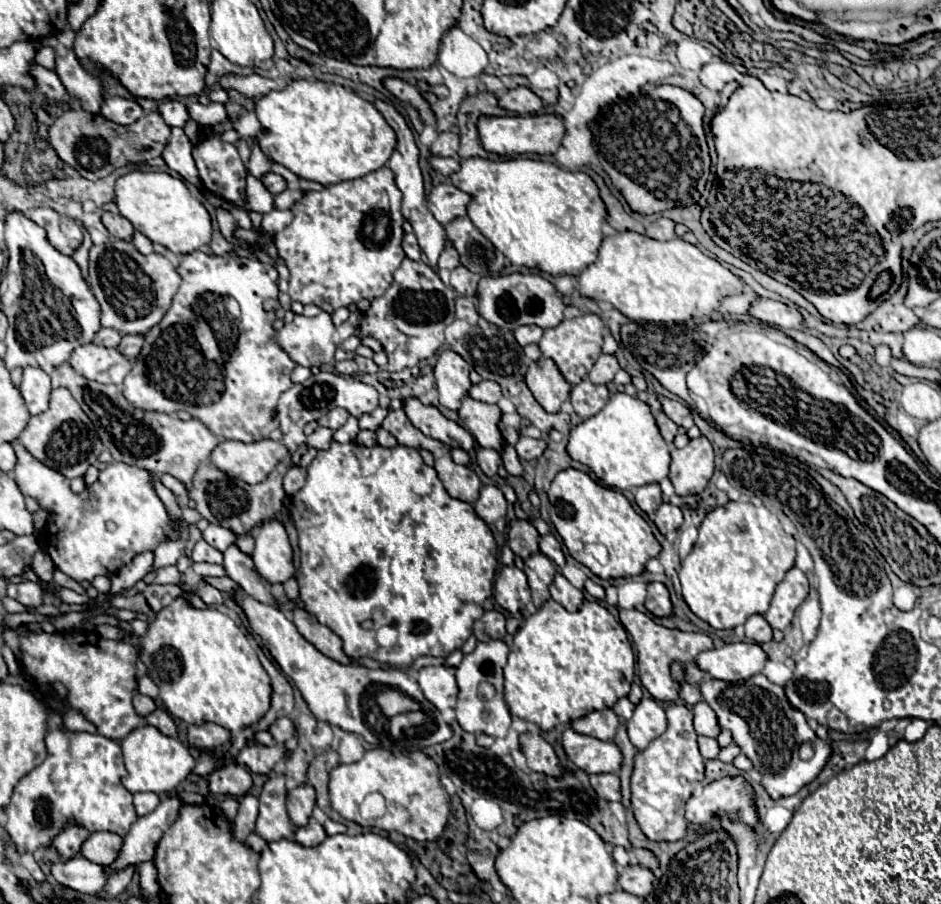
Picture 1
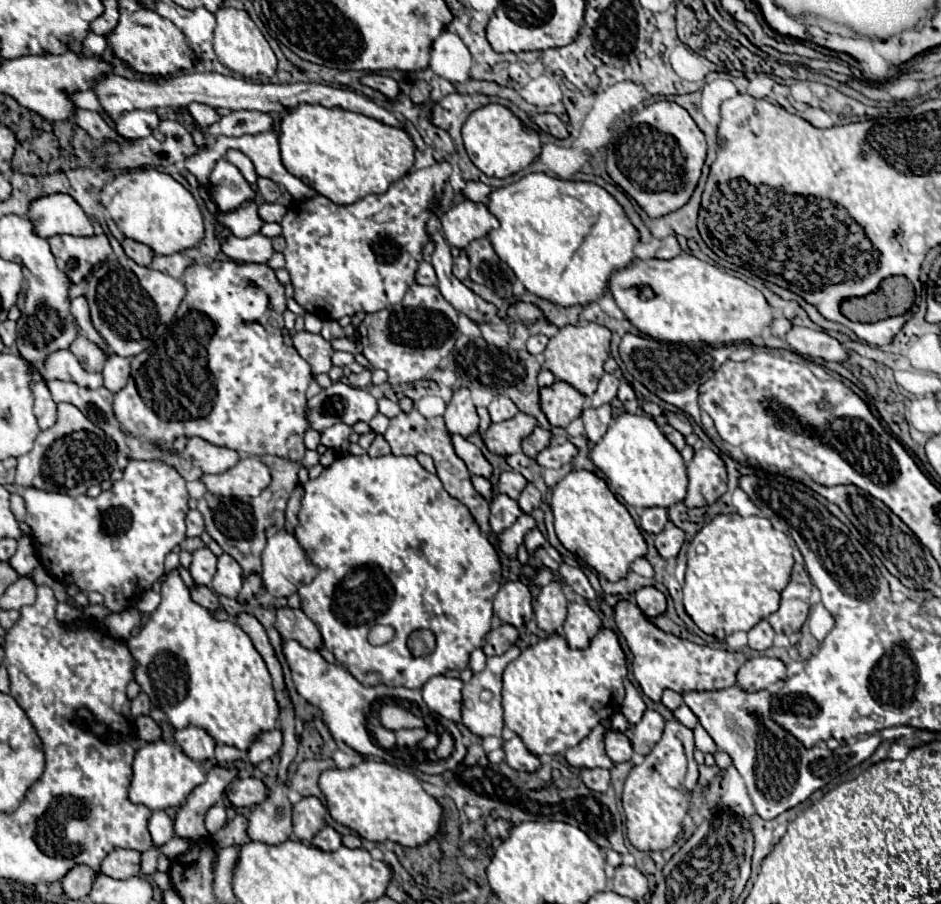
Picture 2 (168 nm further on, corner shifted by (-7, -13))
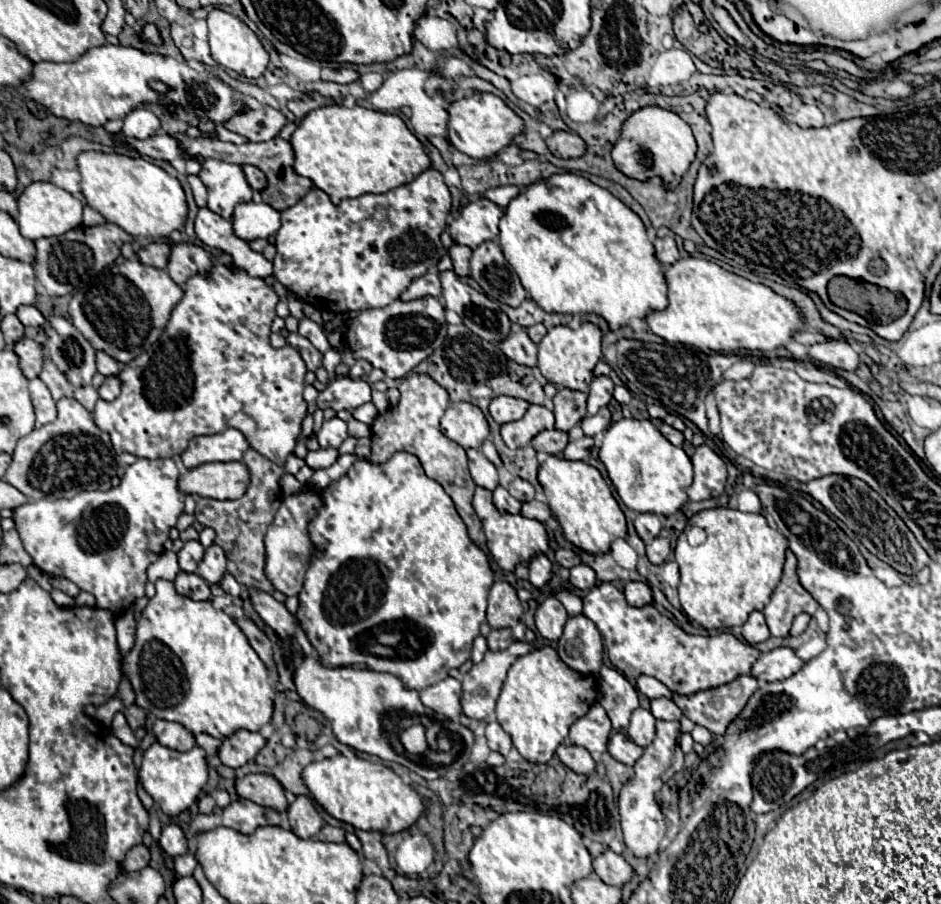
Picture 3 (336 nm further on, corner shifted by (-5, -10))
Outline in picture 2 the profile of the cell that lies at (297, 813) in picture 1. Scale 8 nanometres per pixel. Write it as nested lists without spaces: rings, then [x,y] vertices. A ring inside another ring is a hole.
[[[302,797],[292,809],[292,825],[294,835],[300,841],[310,843],[312,837],[324,827],[326,809],[316,797]]]

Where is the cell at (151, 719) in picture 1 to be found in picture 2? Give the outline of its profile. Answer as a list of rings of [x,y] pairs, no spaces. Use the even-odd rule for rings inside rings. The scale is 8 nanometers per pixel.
[[[150,715],[136,717],[136,719],[134,719],[134,725],[136,725],[136,735],[138,735],[142,741],[158,741],[158,739],[162,737],[162,731],[160,731],[158,723],[156,723]]]

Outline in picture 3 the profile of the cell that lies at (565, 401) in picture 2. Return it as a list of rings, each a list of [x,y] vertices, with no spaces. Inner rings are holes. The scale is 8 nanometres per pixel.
[[[562,388],[552,398],[554,402],[554,416],[556,416],[556,430],[570,430],[586,416],[586,394],[570,388]]]

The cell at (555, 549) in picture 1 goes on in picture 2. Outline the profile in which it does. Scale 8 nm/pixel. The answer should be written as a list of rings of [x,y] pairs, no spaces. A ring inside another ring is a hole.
[[[564,563],[564,565],[558,569],[558,573],[560,573],[560,577],[562,577],[578,595],[582,595],[584,599],[594,599],[594,597],[596,597],[594,589],[592,589],[592,585],[590,585],[590,581],[588,581],[588,577],[586,577],[578,567],[570,567],[570,565]]]

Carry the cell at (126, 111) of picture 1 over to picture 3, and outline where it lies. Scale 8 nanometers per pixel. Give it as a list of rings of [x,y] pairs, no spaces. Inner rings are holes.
[[[134,108],[124,118],[122,132],[134,138],[150,138],[160,132],[160,120],[150,108]]]

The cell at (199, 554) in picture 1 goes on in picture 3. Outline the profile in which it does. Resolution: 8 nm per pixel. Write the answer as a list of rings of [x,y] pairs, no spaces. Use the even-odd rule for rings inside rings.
[[[186,542],[184,548],[178,552],[180,568],[190,574],[194,574],[198,570],[198,564],[202,558],[204,558],[204,546],[200,542]]]

